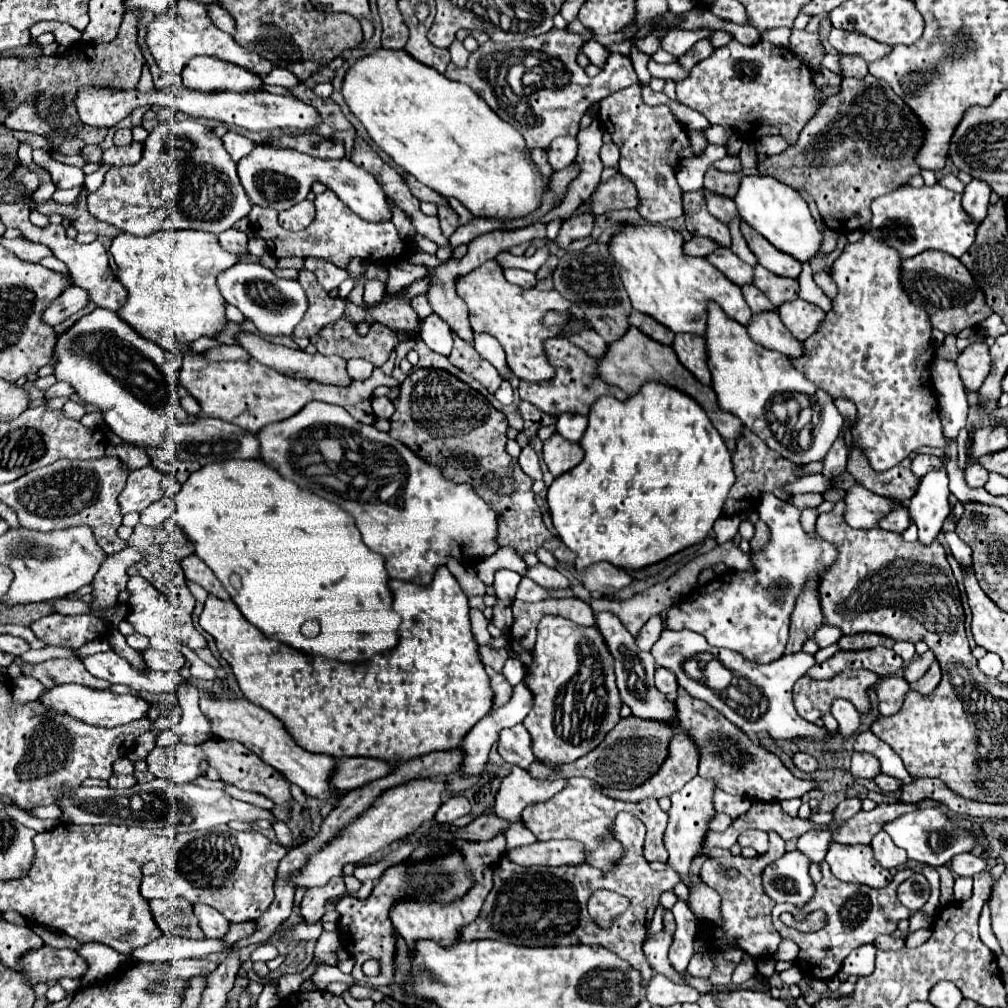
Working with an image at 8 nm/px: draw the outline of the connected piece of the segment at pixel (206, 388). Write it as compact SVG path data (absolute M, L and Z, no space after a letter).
M189 346L183 348L183 364L181 364L181 386L199 402L201 412L205 416L221 418L253 434L261 430L261 426L267 426L297 414L311 400L343 406L357 422L373 424L375 422L375 414L371 410L373 388L379 384L393 384L393 382L395 382L393 378L385 376L379 368L375 368L371 378L363 382L351 382L351 386L321 384L317 380L285 376L253 358L247 362L239 362L239 360L209 362L203 356L203 352L193 352L189 350Z

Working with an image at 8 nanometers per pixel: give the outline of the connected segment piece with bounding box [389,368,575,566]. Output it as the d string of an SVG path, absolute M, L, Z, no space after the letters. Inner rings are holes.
M417 368L399 386L399 396L393 400L393 406L395 406L395 412L389 418L389 422L391 422L389 434L395 440L399 440L401 444L405 444L419 458L437 466L447 480L453 480L455 484L467 482L467 484L473 486L473 490L499 514L497 516L497 524L499 524L497 544L499 546L513 548L521 558L529 552L535 554L539 548L545 548L561 564L569 564L569 566L575 564L575 554L545 528L541 510L539 510L539 506L535 502L535 494L531 490L531 486L533 486L531 478L519 468L517 458L509 456L507 450L505 450L505 442L507 442L507 436L505 436L507 418L505 418L505 414L495 410L481 392L473 390L469 384L465 384L463 380L459 380L457 376L453 376L447 370Z

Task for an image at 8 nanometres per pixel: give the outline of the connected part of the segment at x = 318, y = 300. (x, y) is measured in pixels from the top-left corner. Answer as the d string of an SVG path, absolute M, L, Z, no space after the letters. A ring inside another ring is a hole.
M307 268L299 270L297 282L303 286L305 294L307 294L307 312L303 314L303 320L295 326L291 340L299 340L299 338L313 338L317 336L329 322L335 322L339 318L343 318L345 308L349 304L347 298L341 296L329 296L327 290L319 284L317 276L313 272L309 272Z

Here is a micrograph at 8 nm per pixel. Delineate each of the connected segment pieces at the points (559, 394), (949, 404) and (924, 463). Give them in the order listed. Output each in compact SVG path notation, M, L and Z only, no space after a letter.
M547 338L543 348L545 348L545 354L549 358L549 364L555 370L555 376L551 380L545 380L545 382L525 382L525 380L521 380L519 382L521 400L531 402L533 406L537 406L539 410L543 410L549 416L557 416L561 412L587 414L589 406L603 394L625 400L627 394L621 388L611 386L605 380L601 380L601 376L597 374L595 358L587 356L581 348L573 346L569 340L565 340L565 338Z
M935 358L935 362L931 364L931 378L933 378L933 388L941 394L939 416L945 440L953 440L957 438L959 430L965 428L967 424L969 404L965 398L965 386L959 378L955 364L945 362L941 358Z
M919 454L917 458L913 458L911 462L911 472L915 476L923 476L927 474L929 470L935 470L941 466L941 460L937 456L929 456L929 454Z

